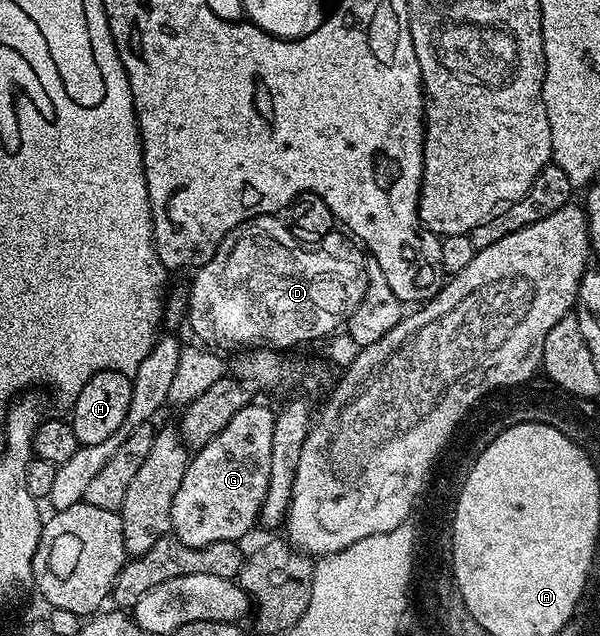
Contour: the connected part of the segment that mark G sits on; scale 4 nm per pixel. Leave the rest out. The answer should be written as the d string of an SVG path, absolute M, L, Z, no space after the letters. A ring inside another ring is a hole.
M251 404L240 408L232 420L228 420L228 428L224 428L206 445L187 461L184 480L180 480L180 488L176 488L176 496L172 500L172 520L170 528L173 537L189 546L207 546L220 540L238 542L258 522L258 513L264 502L264 492L268 490L268 471L272 465L272 428L274 427L273 409Z

